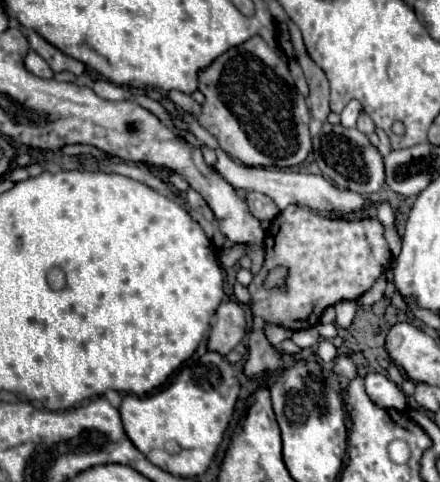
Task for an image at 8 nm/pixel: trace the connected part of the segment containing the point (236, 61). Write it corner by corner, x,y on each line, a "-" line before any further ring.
260,35
216,57
198,73
204,93
200,115
194,119
210,131
224,153
248,167
294,167
312,151
306,99
296,91
288,63

